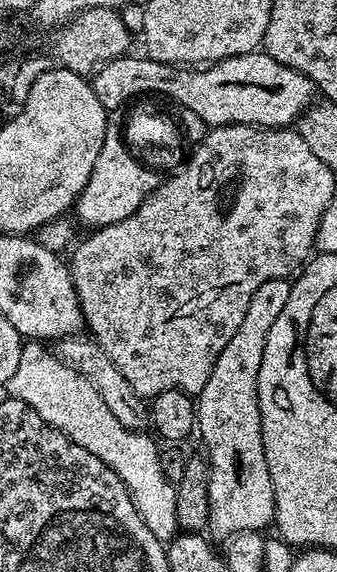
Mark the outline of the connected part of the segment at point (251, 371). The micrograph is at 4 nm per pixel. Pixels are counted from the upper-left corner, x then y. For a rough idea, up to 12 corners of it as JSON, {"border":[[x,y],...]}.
{"border":[[266,280],[196,402],[207,529],[273,525],[258,368],[292,282]]}

